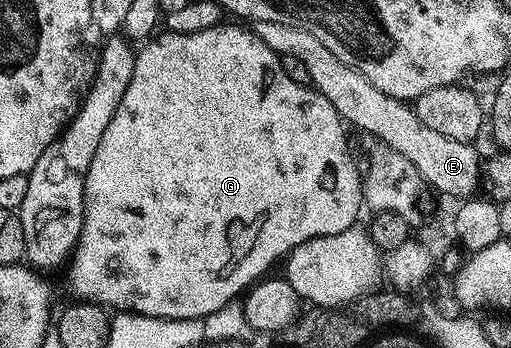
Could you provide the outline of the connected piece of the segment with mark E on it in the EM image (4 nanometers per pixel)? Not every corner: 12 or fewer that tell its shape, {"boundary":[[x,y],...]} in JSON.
{"boundary":[[254,23],[274,54],[297,56],[311,85],[417,168],[431,190],[470,199],[472,143],[421,124],[404,99],[337,60],[293,24]]}

